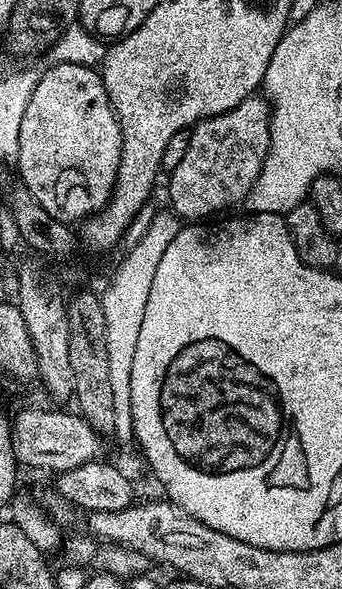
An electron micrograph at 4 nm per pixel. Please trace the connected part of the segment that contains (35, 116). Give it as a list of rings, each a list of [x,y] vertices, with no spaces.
[[[51,63],[51,68],[39,75],[36,86],[32,90],[32,98],[28,98],[28,106],[24,110],[24,118],[20,118],[20,150],[16,159],[18,172],[22,175],[21,185],[30,191],[32,198],[48,210],[48,214],[53,220],[59,220],[61,224],[77,225],[85,221],[87,216],[95,215],[100,209],[110,201],[110,189],[116,182],[116,174],[120,166],[120,154],[122,153],[122,131],[118,125],[118,116],[114,113],[114,107],[110,104],[108,94],[104,90],[102,73],[97,67],[88,64],[59,64]]]

